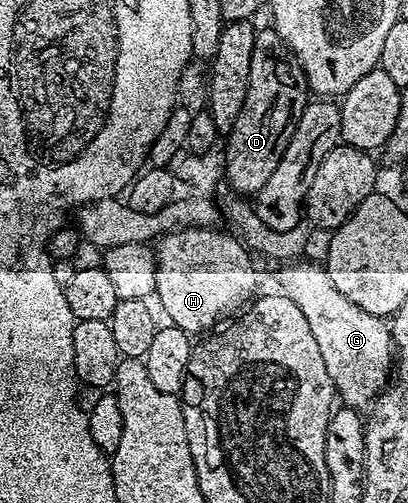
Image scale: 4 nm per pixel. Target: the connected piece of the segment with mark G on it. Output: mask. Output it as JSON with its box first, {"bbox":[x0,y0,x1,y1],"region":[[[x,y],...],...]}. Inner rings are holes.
{"bbox":[274,261,392,409],"region":[[[305,261],[283,262],[275,273],[274,279],[278,282],[277,294],[288,297],[300,308],[300,313],[312,328],[312,337],[316,337],[316,345],[320,348],[320,357],[324,357],[324,365],[328,368],[328,377],[332,377],[337,398],[347,407],[357,409],[369,408],[370,404],[378,398],[383,387],[388,382],[392,371],[392,340],[390,338],[390,323],[381,315],[364,313],[360,305],[352,305],[336,285],[332,285],[332,277],[326,272],[325,266]]]}

